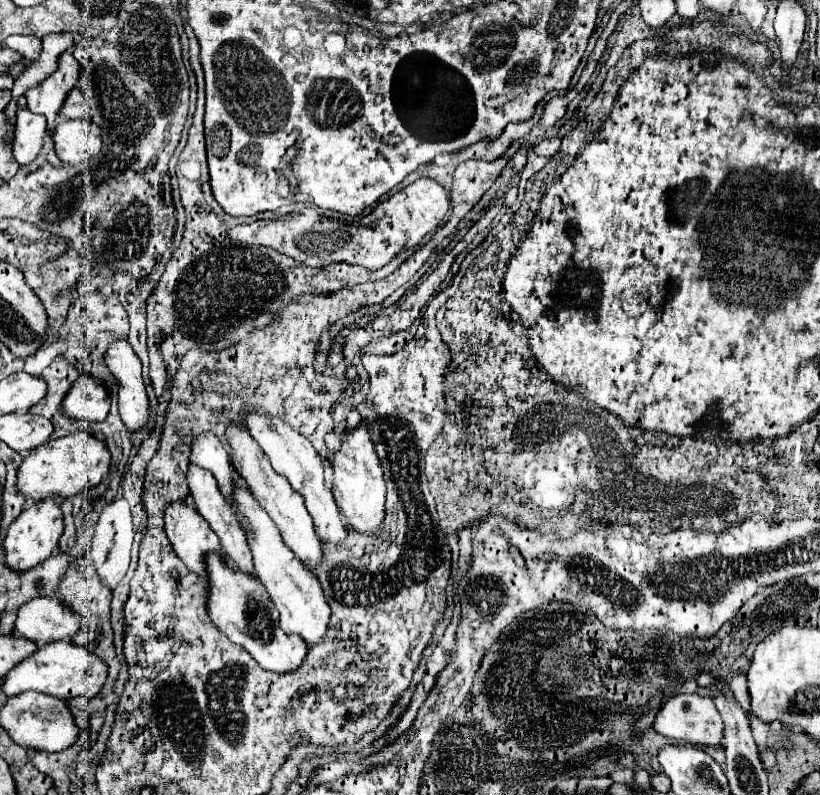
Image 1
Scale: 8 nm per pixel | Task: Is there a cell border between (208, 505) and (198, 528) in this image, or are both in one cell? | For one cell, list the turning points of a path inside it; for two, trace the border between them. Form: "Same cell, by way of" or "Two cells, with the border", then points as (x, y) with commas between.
Two cells, with the border (197, 509), (197, 512), (209, 523), (217, 538), (219, 538), (229, 561)

